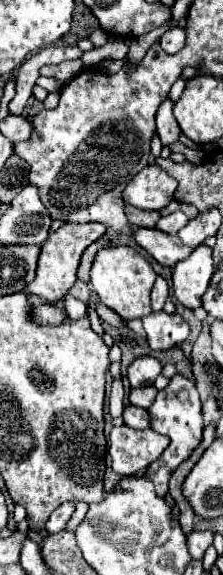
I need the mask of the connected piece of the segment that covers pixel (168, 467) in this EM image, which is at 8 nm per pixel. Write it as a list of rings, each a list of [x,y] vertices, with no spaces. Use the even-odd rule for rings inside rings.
[[[176,374],[170,380],[170,384],[156,394],[156,400],[148,408],[148,414],[150,414],[150,428],[156,430],[158,434],[170,436],[170,446],[162,452],[162,456],[158,460],[154,460],[150,464],[150,468],[146,472],[146,478],[150,478],[154,482],[158,496],[166,496],[166,492],[168,492],[168,480],[170,480],[172,472],[192,454],[192,450],[202,440],[202,430],[204,430],[202,404],[200,404],[200,398],[198,398],[194,382],[190,382],[184,376]]]

